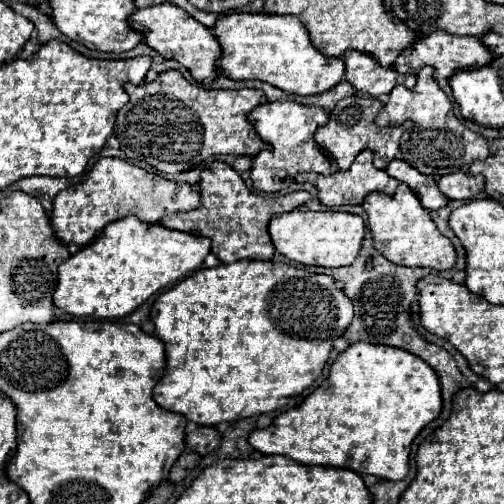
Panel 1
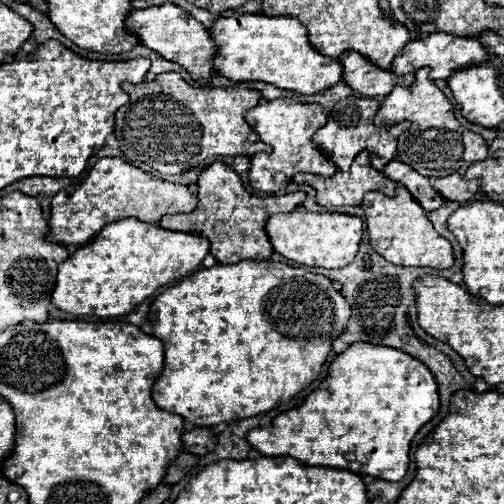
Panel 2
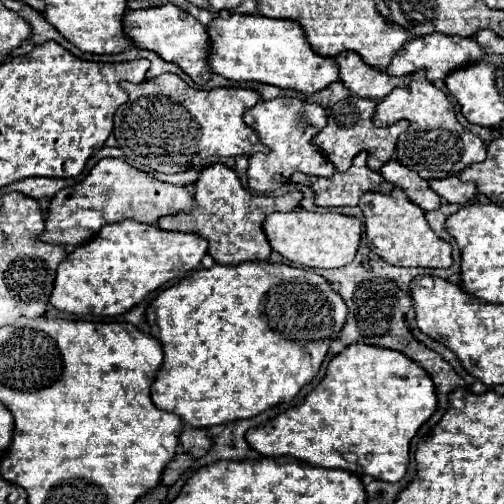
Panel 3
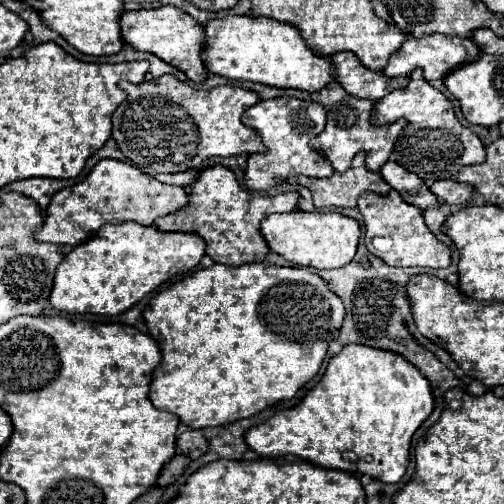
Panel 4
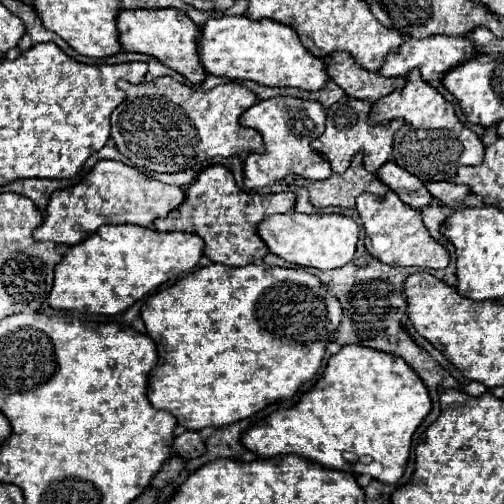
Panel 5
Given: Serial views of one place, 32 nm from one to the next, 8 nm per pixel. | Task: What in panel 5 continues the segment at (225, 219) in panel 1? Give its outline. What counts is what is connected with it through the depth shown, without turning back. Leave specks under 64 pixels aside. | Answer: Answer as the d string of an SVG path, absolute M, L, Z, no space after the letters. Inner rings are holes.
M216 164L206 168L186 190L184 202L172 210L166 218L158 218L154 222L154 230L158 232L172 232L172 230L184 230L198 234L204 240L204 256L208 256L216 264L240 268L246 264L260 264L262 258L268 254L266 244L256 234L256 226L264 216L290 212L294 208L296 196L292 192L280 192L280 194L246 194L242 192L232 174Z

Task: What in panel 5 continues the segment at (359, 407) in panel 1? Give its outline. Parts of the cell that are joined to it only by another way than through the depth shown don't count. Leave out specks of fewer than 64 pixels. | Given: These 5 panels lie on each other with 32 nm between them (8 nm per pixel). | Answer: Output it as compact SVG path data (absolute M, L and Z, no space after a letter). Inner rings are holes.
M352 344L342 346L338 354L330 356L324 374L314 384L314 388L310 388L302 396L302 402L292 408L276 410L266 418L266 422L252 426L248 432L244 432L242 444L258 458L296 454L332 470L350 472L354 476L368 474L378 482L396 484L410 456L408 446L412 442L412 434L426 418L430 408L432 404L428 390L424 388L424 384L420 384L420 380L416 380L416 372L412 372L404 364L404 360Z

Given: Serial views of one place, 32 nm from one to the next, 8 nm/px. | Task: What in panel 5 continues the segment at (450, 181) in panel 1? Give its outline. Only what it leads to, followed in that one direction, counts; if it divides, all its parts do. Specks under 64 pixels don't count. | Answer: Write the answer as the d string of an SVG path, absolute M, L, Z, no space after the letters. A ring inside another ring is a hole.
M428 182L426 188L432 194L436 204L450 206L450 208L458 208L462 204L462 200L470 194L466 186L452 184L452 182Z

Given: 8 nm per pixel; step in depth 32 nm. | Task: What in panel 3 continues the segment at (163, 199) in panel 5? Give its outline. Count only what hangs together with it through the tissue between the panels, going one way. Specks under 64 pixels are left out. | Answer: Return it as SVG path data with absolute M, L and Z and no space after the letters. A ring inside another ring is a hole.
M102 158L82 182L62 188L52 198L48 208L46 228L38 238L42 242L52 242L62 246L64 244L80 246L88 242L92 236L96 236L96 232L104 224L122 222L122 220L154 224L162 216L188 212L192 204L194 204L192 194L184 186L160 182L152 174L140 172L138 168L126 164L120 158Z

